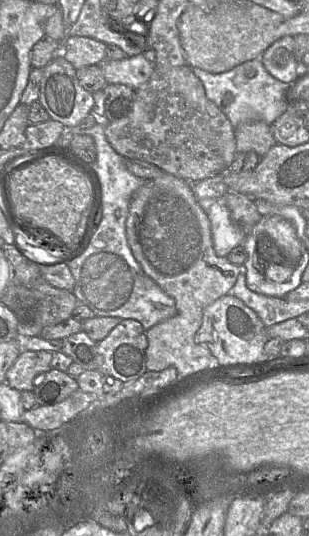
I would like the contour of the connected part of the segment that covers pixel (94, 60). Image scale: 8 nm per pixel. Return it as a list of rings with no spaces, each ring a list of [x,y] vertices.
[[[69,35],[63,44],[61,55],[76,69],[99,65],[106,59],[107,44],[91,37]]]

